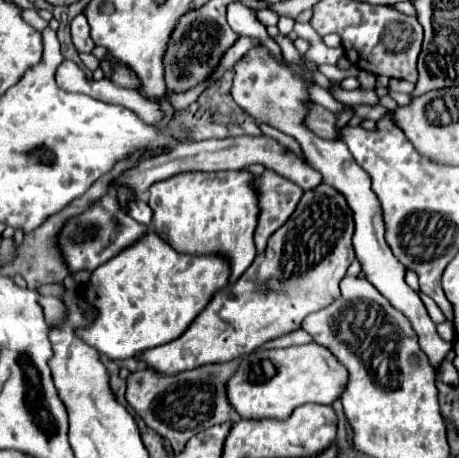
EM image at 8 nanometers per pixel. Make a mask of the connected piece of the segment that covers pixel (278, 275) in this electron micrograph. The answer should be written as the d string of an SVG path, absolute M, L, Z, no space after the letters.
M327 184L303 194L289 222L271 234L269 246L235 284L219 290L197 320L177 340L137 354L157 374L173 376L211 362L231 362L251 354L265 342L301 328L307 314L337 300L339 282L355 260L351 246L353 218L341 194Z

